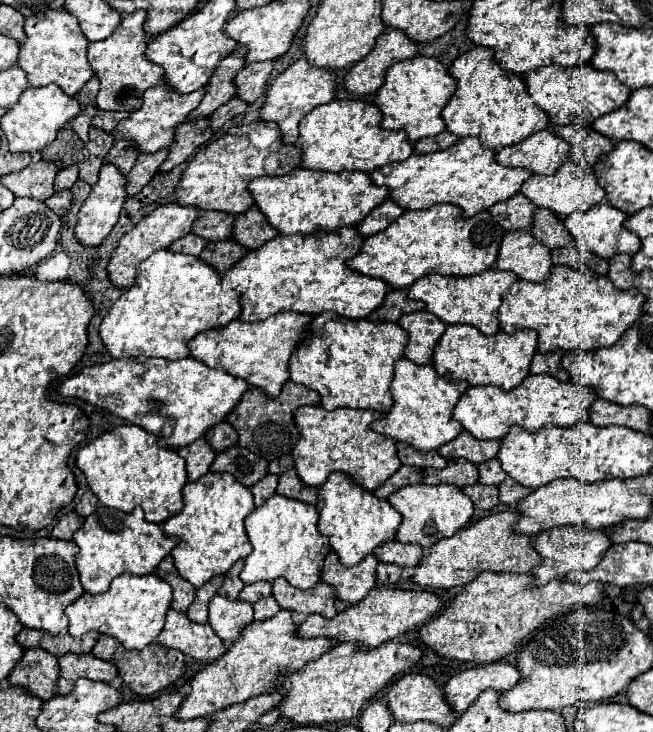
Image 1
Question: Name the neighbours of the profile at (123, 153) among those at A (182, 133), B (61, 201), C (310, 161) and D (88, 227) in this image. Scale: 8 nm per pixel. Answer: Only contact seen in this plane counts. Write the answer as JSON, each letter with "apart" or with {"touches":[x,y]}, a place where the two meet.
{"A":"apart","B":"apart","C":"apart","D":{"touches":[115,167]}}

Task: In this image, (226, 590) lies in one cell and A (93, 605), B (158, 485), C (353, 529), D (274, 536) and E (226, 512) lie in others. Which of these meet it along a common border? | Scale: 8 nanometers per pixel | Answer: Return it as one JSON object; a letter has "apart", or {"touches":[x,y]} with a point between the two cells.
{"A":"apart","B":"apart","C":"apart","D":{"touches":[241,571]},"E":{"touches":[232,565]}}

